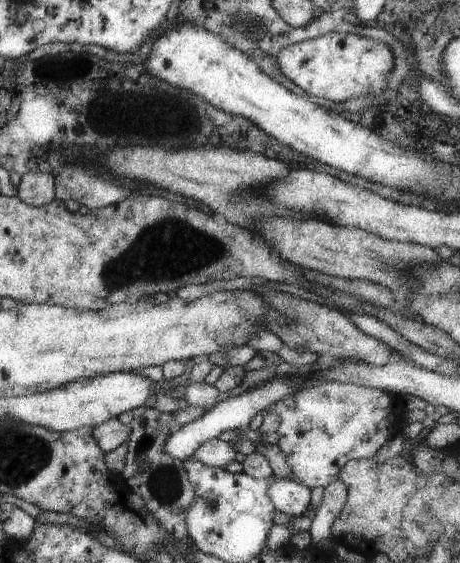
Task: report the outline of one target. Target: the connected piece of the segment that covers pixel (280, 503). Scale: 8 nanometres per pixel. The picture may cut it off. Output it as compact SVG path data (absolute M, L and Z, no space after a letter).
M273 477L267 494L278 511L293 518L302 515L310 501L310 488L301 486L291 479Z

